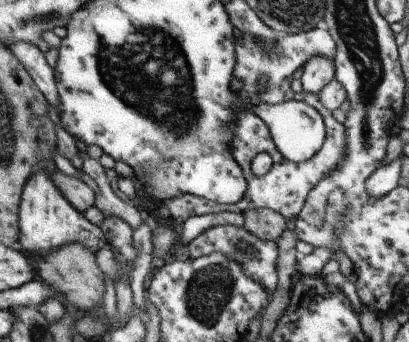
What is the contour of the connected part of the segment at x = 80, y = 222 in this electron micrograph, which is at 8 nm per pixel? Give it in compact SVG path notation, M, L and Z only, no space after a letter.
M43 169L35 171L26 180L22 188L22 206L20 207L20 244L27 252L27 257L46 255L51 249L61 247L62 244L79 243L92 253L106 246L103 231L91 224L86 217L76 209L49 180Z

